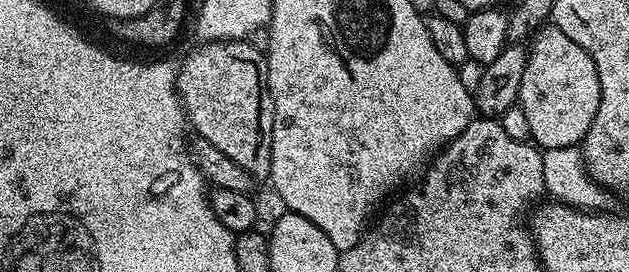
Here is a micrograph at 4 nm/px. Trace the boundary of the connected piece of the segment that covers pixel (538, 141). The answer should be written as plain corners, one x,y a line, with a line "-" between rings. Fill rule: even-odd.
552,25
542,26
528,44
523,81
519,85
517,94
517,103
526,114
531,129
529,139
538,148
545,151
577,147
584,140
587,129
591,129
591,121
595,121
600,96
599,73
595,69
595,61
591,61
591,57
587,53
587,49
583,49
583,45
575,45
575,41
571,41
571,37
567,37
567,33
563,33
563,29

